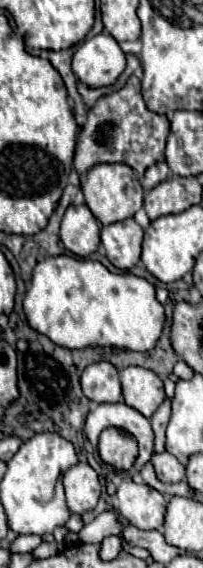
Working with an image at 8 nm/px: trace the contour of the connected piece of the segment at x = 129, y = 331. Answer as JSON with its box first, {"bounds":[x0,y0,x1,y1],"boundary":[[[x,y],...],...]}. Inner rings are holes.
{"bounds":[23,255,165,351],"boundary":[[[71,255],[49,257],[39,261],[33,269],[31,287],[23,299],[25,317],[31,329],[49,337],[55,345],[65,349],[85,349],[85,347],[117,347],[129,351],[153,351],[157,339],[161,337],[165,325],[163,305],[155,299],[155,287],[131,273],[111,273],[99,261],[77,261]]]}

